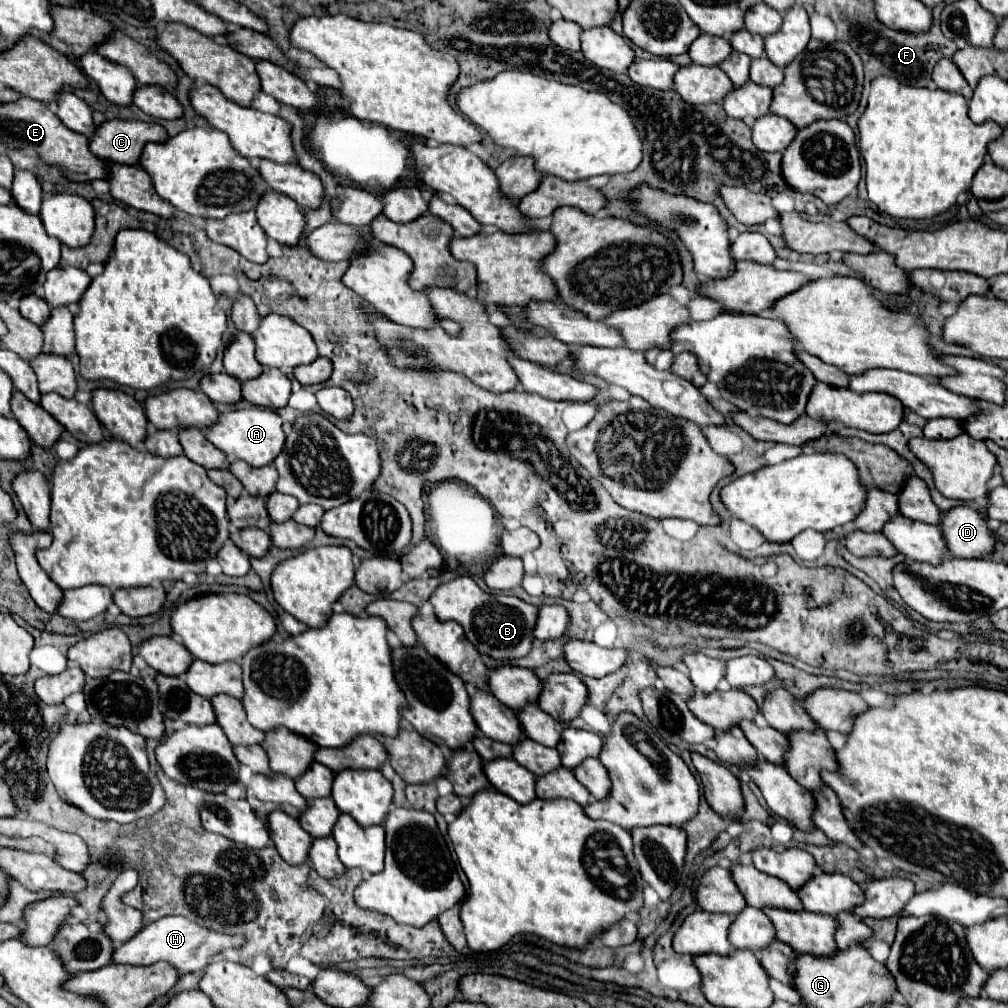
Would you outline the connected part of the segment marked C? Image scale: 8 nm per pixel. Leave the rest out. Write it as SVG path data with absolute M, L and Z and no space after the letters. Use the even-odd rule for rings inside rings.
M112 119L102 123L90 141L90 151L108 163L138 165L146 143L164 143L168 133L158 123Z

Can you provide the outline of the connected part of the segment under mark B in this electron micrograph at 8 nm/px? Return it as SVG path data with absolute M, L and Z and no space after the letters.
M468 575L442 583L430 595L430 603L438 619L454 619L464 627L468 641L478 649L478 653L488 655L496 661L512 661L530 653L538 607L512 595L488 595Z

